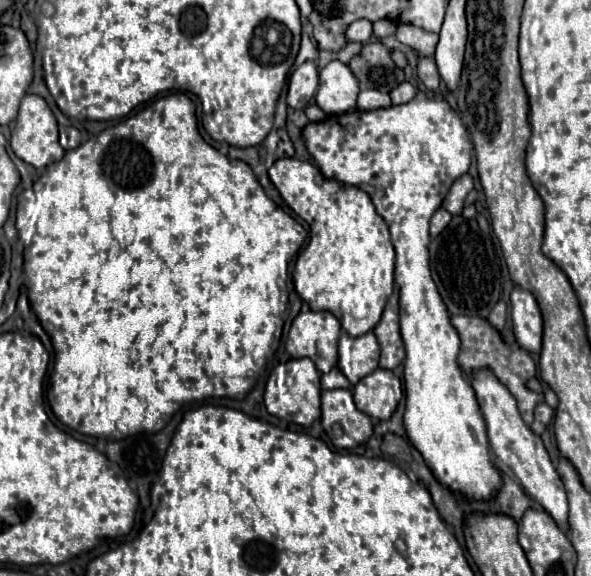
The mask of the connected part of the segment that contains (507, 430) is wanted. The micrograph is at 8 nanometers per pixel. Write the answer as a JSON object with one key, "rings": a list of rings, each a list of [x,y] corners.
{"rings":[[[477,370],[473,374],[473,390],[477,394],[477,402],[479,402],[479,408],[483,412],[485,424],[487,424],[487,436],[489,436],[489,444],[491,444],[495,458],[501,460],[505,466],[509,466],[513,470],[515,478],[519,480],[519,484],[523,486],[523,490],[531,498],[535,498],[563,530],[569,532],[569,522],[567,522],[569,510],[567,510],[567,496],[565,496],[563,482],[561,482],[555,466],[551,464],[551,458],[549,458],[541,438],[537,434],[533,434],[529,430],[529,426],[521,420],[517,402],[511,396],[511,392],[489,370]]]}

